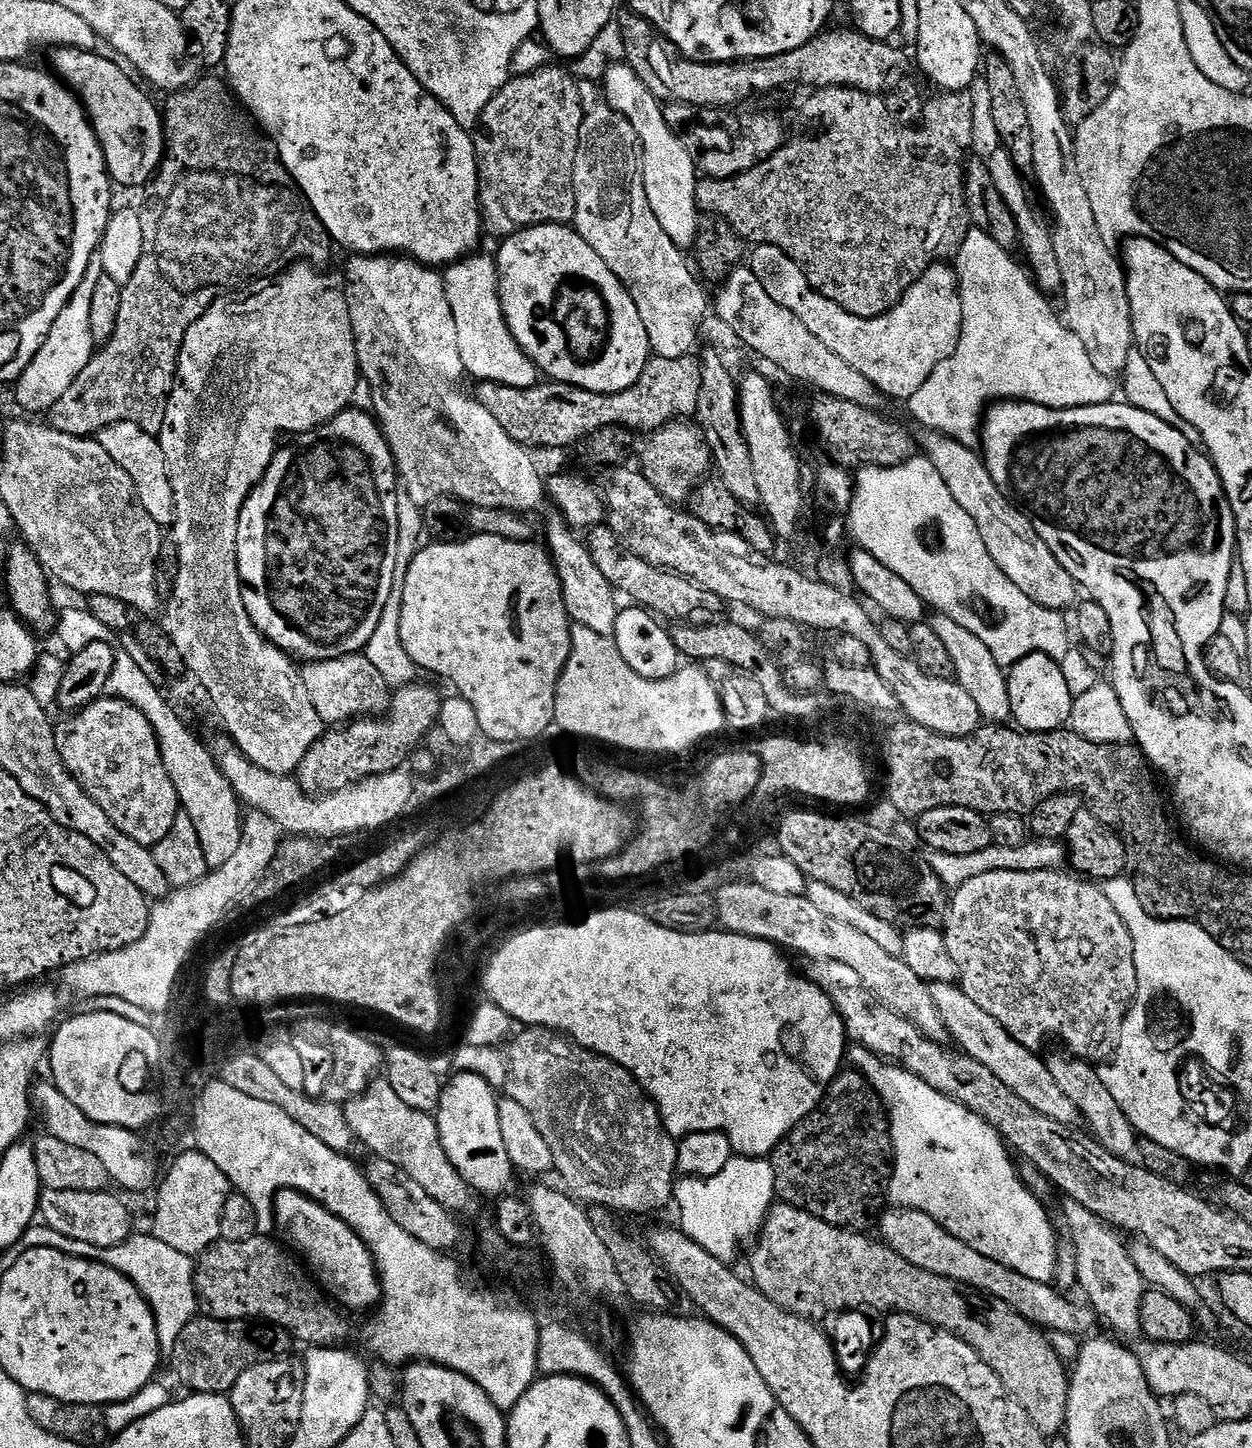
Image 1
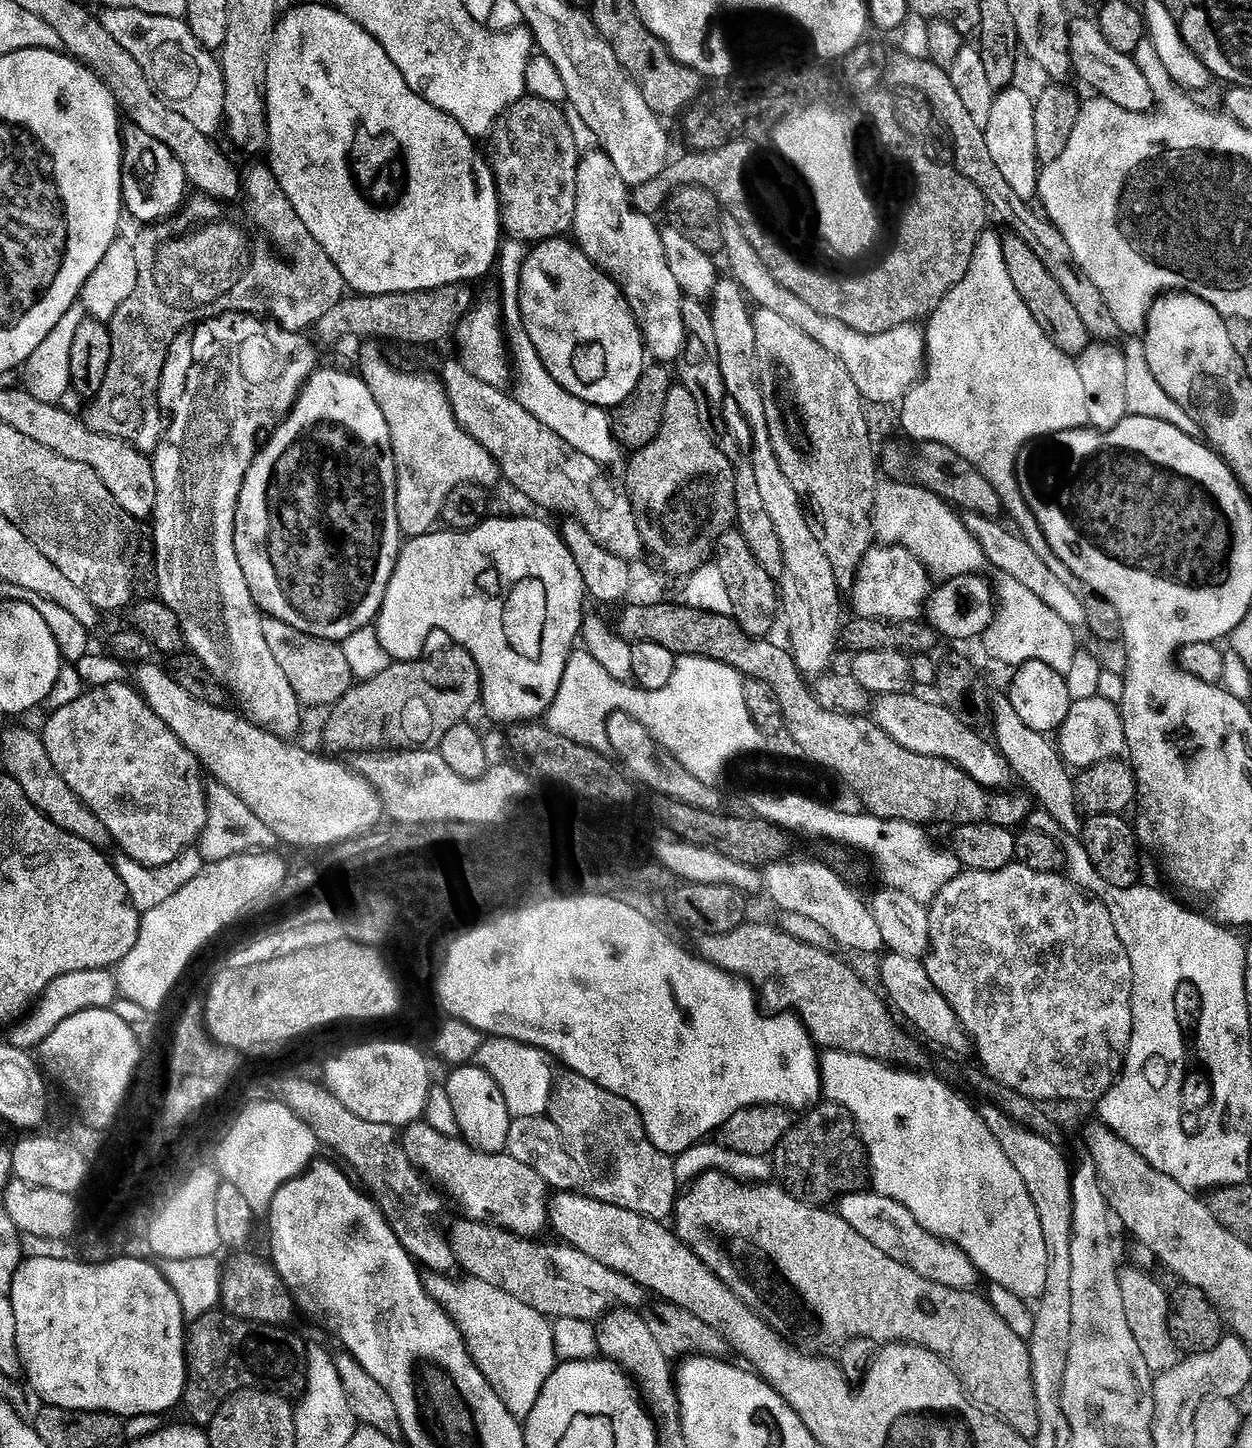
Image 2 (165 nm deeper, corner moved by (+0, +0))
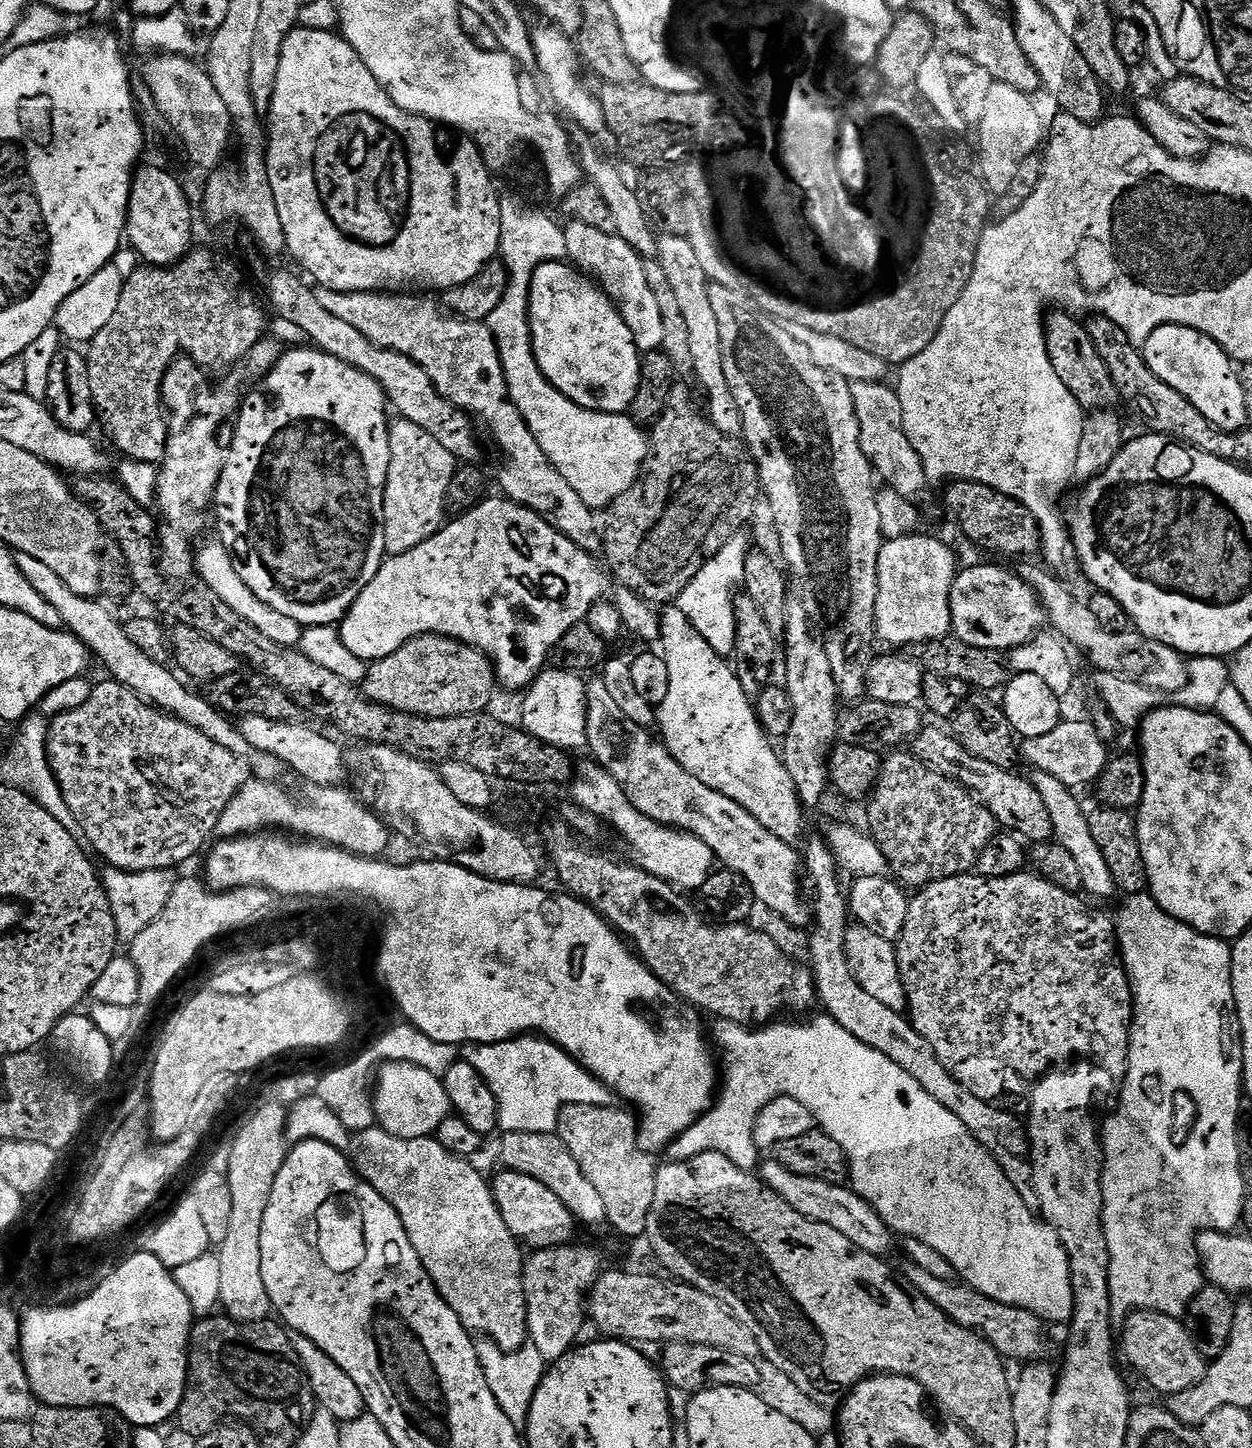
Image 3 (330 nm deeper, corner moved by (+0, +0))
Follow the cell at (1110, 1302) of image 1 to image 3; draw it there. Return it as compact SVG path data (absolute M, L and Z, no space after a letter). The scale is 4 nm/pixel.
M1142 1308L1128 1313L1124 1324L1124 1340L1122 1336L1122 1356L1129 1360L1142 1375L1148 1379L1152 1388L1166 1392L1167 1397L1180 1391L1188 1390L1203 1378L1206 1359L1199 1352L1195 1340L1183 1319L1167 1316L1149 1308Z

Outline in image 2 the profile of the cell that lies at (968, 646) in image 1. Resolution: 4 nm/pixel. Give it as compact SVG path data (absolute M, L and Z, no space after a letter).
M1000 694L1000 696L991 697L991 720L992 728L996 731L994 744L1009 764L1011 775L1025 784L1023 787L1031 793L1035 803L1043 811L1048 812L1050 818L1054 818L1054 822L1058 822L1065 833L1079 833L1082 827L1082 814L1076 807L1073 794L1074 776L1068 764L1061 759L1057 745L1053 741L1051 744L1048 741L1051 739L1045 733L1030 730L1030 726L1026 726L1026 722L1022 722L1022 718L1018 718L1007 695Z

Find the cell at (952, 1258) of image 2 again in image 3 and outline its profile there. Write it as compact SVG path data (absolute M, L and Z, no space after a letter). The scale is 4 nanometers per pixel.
M775 1158L769 1161L760 1170L761 1179L768 1188L783 1198L783 1200L794 1209L798 1210L804 1217L822 1222L831 1229L838 1230L844 1234L850 1242L854 1242L863 1252L885 1257L892 1246L893 1231L884 1219L877 1214L872 1205L862 1199L851 1187L841 1184L828 1183L825 1180L812 1179L806 1175L794 1174L786 1169Z

